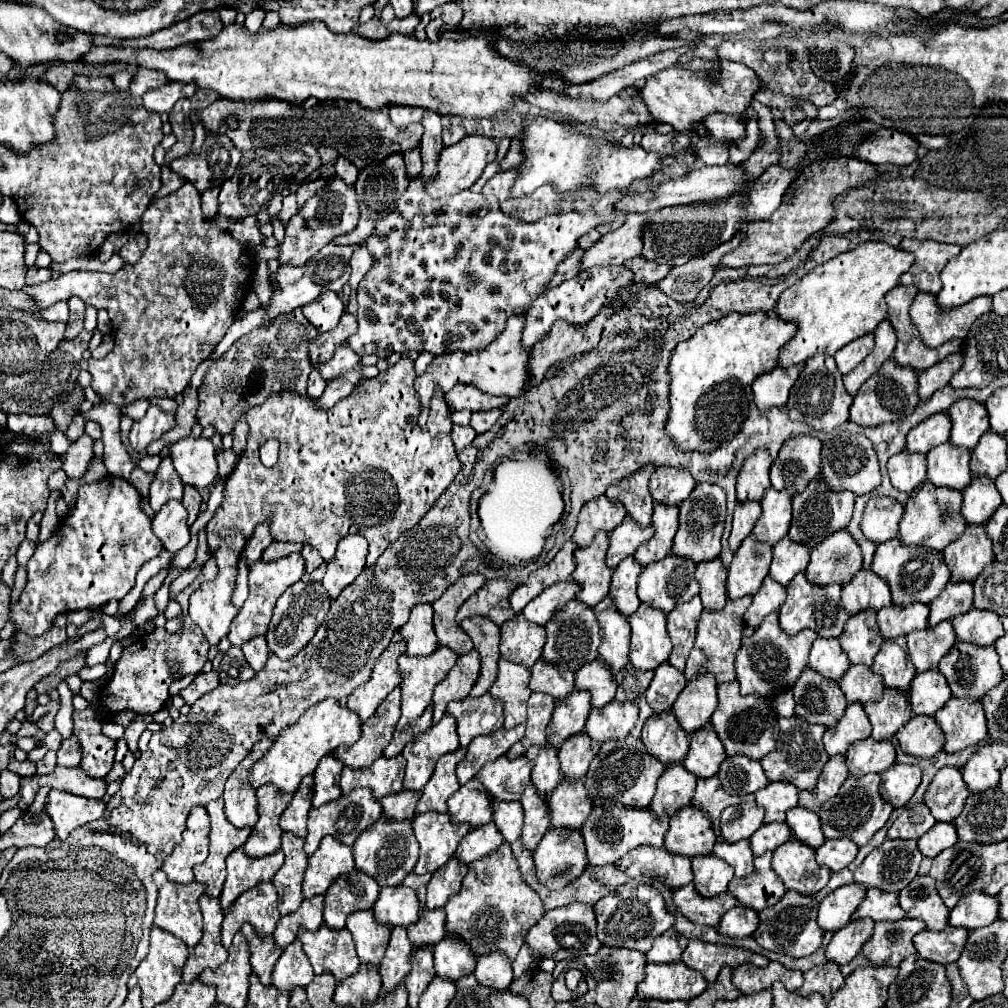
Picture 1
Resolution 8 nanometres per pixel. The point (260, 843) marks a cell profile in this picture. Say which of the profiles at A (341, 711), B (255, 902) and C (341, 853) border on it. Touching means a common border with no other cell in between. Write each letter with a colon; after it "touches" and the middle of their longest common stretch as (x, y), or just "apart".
A: touches (276, 786)
B: apart
C: apart

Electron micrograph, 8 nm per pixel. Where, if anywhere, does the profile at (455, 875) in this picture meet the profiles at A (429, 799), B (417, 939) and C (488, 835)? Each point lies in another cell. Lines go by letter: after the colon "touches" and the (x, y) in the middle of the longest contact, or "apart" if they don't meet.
A: apart
B: touches (434, 908)
C: touches (460, 860)

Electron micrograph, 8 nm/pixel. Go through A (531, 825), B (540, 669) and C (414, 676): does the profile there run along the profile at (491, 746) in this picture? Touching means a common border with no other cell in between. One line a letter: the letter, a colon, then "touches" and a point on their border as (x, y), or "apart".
A: apart
B: apart
C: apart

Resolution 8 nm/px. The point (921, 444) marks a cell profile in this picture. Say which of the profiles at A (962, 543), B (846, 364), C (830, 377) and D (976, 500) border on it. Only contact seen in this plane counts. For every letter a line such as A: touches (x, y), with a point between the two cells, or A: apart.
A: apart
B: apart
C: apart
D: apart

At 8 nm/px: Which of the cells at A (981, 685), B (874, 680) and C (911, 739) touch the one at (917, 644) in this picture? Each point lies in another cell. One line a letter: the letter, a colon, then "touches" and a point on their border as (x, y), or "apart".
A: touches (945, 654)
B: apart
C: apart

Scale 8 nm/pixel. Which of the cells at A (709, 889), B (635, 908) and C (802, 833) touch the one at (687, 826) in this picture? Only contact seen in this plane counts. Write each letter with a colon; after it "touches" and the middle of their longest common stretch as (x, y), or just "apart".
A: touches (701, 854)
B: apart
C: apart

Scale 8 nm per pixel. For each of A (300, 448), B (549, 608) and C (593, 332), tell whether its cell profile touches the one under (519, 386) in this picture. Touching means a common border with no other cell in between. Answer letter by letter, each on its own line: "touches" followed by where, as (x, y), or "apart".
A: touches (421, 403)
B: apart
C: touches (528, 368)

